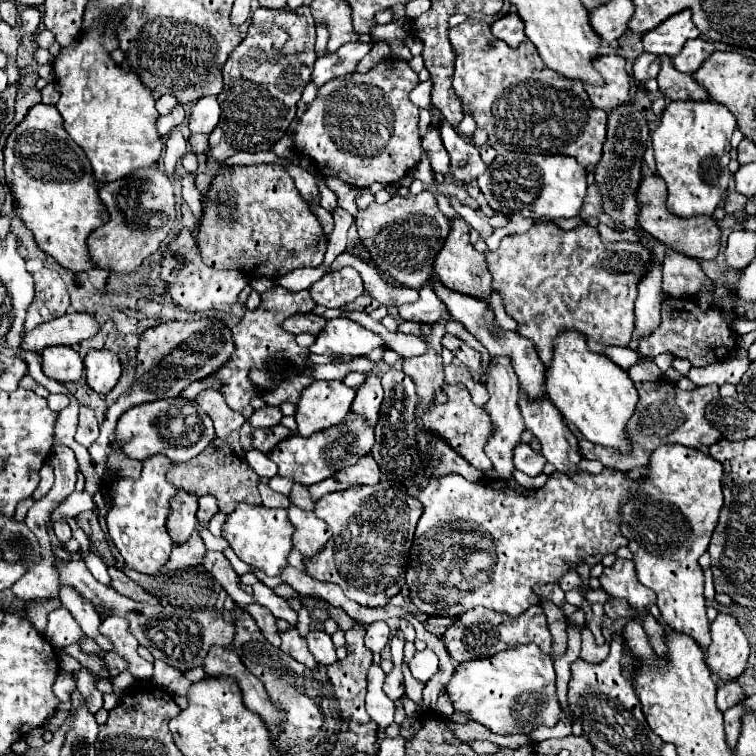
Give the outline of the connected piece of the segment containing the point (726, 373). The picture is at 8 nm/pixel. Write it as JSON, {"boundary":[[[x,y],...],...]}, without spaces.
{"boundary":[[[739,348],[727,362],[715,362],[711,366],[705,368],[691,368],[685,376],[697,386],[703,384],[737,384],[741,374],[747,370],[747,366],[751,364],[751,360],[747,358],[747,350]]]}

